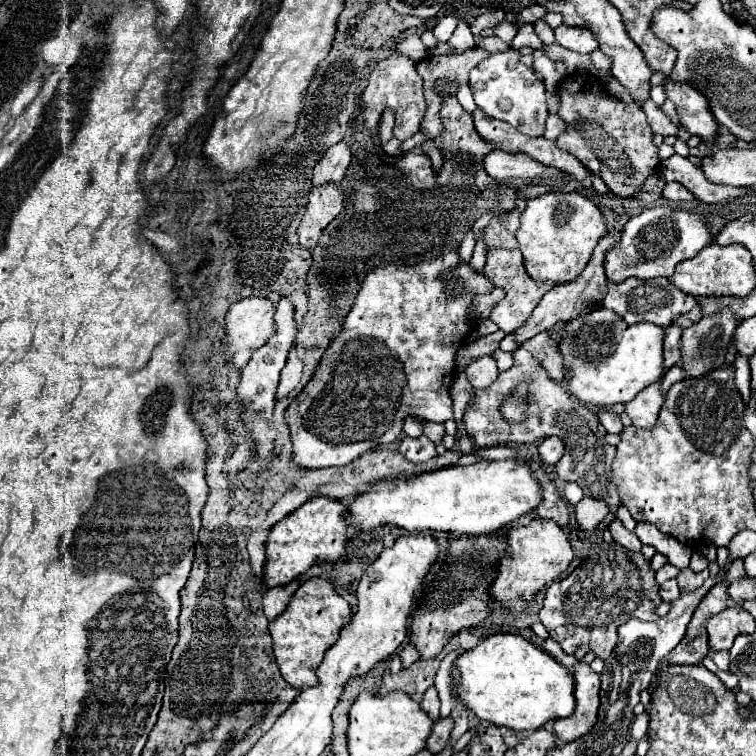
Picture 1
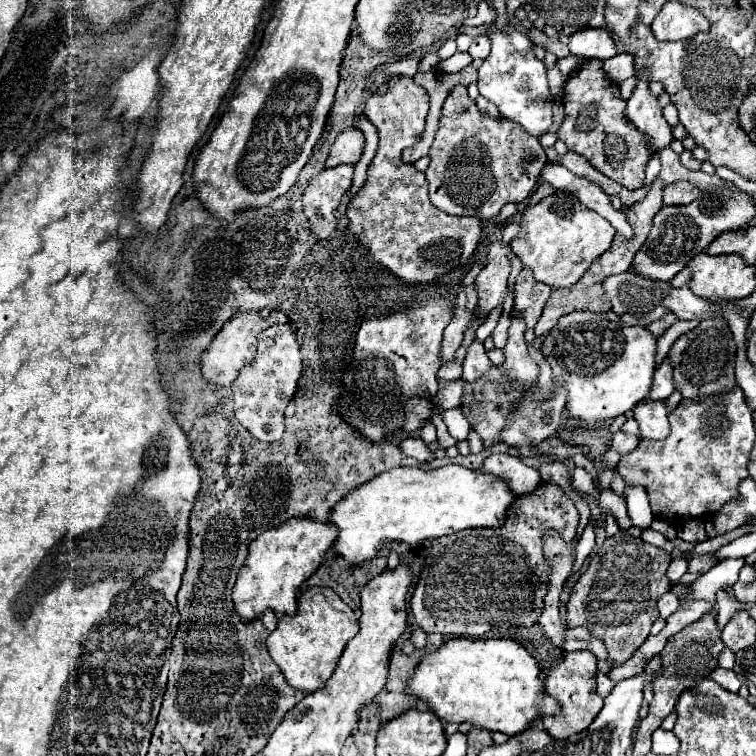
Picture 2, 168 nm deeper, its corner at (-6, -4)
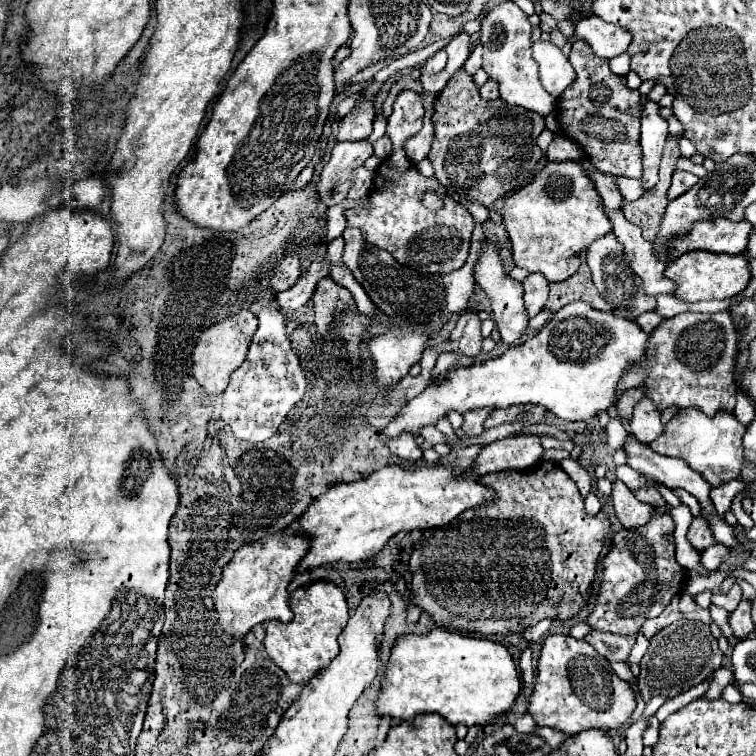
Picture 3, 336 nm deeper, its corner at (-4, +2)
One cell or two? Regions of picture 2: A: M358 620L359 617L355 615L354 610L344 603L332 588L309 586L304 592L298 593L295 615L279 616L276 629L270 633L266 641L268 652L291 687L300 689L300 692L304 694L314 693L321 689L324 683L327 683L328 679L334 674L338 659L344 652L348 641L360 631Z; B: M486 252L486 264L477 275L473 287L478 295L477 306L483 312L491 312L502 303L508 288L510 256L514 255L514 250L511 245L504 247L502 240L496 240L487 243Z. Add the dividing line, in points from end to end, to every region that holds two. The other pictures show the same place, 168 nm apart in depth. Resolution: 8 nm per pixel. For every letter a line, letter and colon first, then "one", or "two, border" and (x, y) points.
A: one
B: one

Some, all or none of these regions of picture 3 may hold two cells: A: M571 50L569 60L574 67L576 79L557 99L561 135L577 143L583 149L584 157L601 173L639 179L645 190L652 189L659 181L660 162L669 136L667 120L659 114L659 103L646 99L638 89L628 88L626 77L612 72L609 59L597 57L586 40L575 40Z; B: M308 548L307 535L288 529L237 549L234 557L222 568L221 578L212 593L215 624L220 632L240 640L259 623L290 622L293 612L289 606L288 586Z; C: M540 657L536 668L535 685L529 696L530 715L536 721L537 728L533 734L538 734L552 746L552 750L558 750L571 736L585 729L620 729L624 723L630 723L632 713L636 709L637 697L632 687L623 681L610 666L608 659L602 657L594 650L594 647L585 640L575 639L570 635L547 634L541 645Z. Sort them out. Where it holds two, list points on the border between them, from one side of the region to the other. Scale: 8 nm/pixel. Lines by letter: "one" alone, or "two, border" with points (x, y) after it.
A: two, border (646, 99), (642, 104), (640, 113), (639, 144), (642, 153), (642, 174), (640, 179)
B: one
C: two, border (538, 726), (549, 726), (571, 735)

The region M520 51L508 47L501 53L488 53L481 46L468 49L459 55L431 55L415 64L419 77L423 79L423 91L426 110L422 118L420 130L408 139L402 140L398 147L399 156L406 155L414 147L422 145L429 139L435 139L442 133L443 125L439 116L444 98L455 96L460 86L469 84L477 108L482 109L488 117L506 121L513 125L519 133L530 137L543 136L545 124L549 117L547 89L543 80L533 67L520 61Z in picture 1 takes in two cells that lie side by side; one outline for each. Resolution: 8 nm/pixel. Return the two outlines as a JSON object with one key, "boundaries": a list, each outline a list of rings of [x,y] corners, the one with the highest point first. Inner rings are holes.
{"boundaries":[[[[481,46],[468,49],[464,53],[459,55],[431,55],[422,59],[422,61],[415,64],[416,71],[419,77],[423,79],[423,91],[426,103],[426,110],[424,117],[422,118],[420,130],[408,139],[402,140],[402,145],[398,147],[400,151],[399,156],[406,155],[409,151],[412,151],[414,147],[422,145],[429,139],[435,139],[442,133],[443,125],[439,116],[441,103],[444,98],[449,96],[455,96],[460,86],[469,84],[470,72],[478,66],[480,61],[484,61],[486,57],[489,57],[490,53],[485,51]]],[[[508,47],[501,53],[490,54],[470,72],[469,86],[477,108],[482,109],[486,116],[506,121],[523,135],[540,137],[544,134],[549,117],[545,95],[547,89],[535,69],[522,63],[520,57],[520,51],[514,47]]]]}

